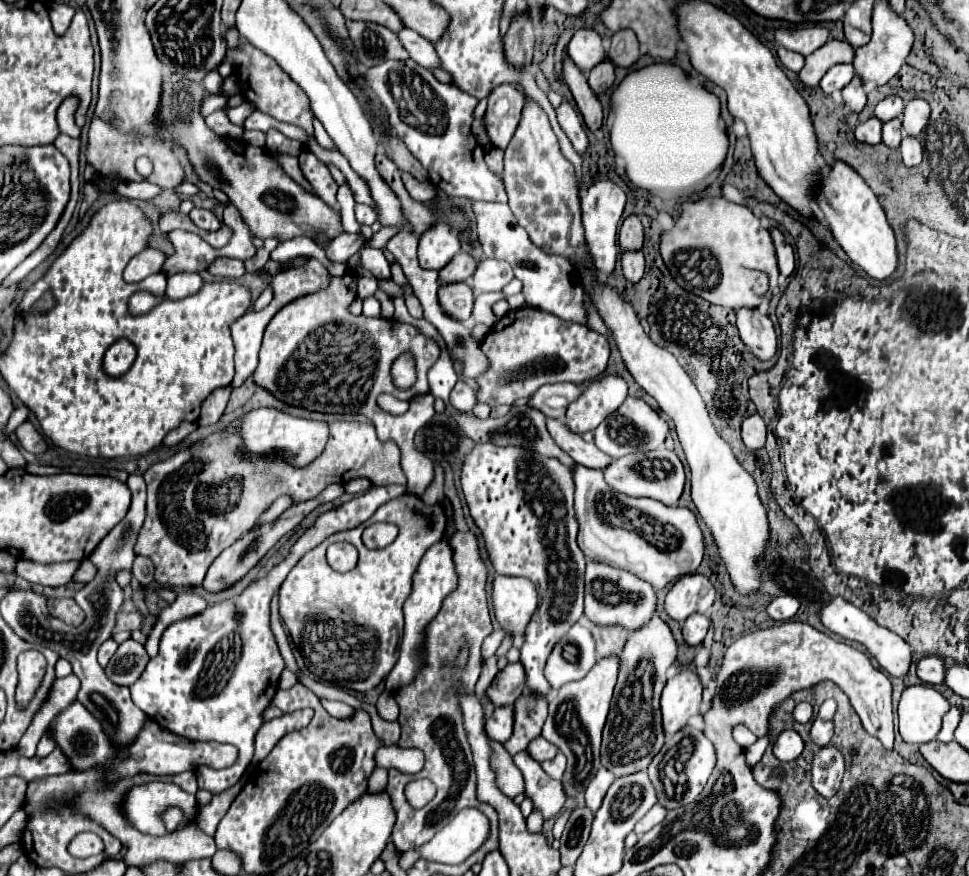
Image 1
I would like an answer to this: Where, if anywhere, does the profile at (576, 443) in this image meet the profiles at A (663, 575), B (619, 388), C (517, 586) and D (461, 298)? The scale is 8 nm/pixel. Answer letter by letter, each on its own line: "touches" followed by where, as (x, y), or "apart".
A: touches (589, 467)
B: touches (569, 429)
C: apart
D: apart

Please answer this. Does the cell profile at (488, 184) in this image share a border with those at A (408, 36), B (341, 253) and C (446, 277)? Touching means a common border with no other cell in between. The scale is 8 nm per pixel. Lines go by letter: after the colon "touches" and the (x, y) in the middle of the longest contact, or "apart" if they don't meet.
A: touches (419, 64)
B: apart
C: apart

